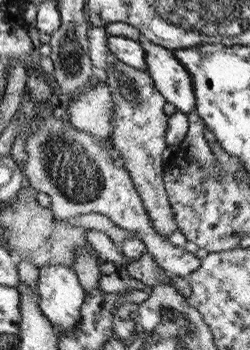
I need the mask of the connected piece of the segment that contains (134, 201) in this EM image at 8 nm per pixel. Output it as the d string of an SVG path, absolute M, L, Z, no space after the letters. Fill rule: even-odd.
M48 112L32 126L30 134L32 136L28 137L24 145L25 160L22 161L24 182L34 188L36 192L41 191L50 199L50 209L54 220L64 220L88 213L105 215L114 225L135 232L145 244L145 251L153 257L155 265L162 271L185 278L198 270L200 260L193 253L185 251L181 246L173 246L150 225L151 221L134 189L128 172L124 168L114 166L112 157L108 155L106 140L92 137L88 132L78 130L68 120L54 118Z

